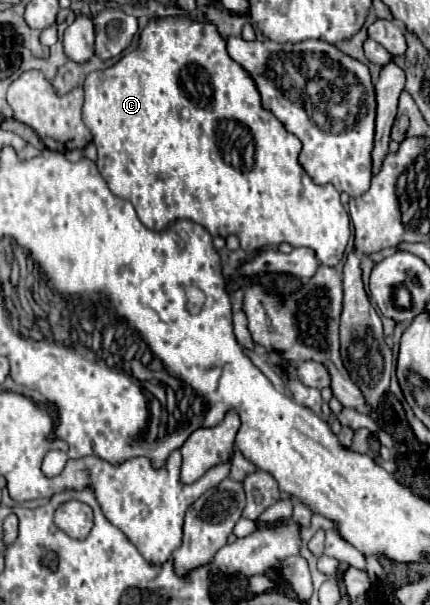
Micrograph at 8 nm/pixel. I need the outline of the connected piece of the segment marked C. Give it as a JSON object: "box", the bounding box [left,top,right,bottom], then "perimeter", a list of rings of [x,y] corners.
{"box":[83,17,351,267],"perimeter":[[[189,17],[151,19],[147,23],[147,27],[141,31],[137,49],[127,53],[113,67],[109,67],[105,71],[89,73],[83,87],[85,87],[83,121],[93,133],[93,143],[99,153],[97,167],[99,167],[103,179],[107,181],[109,189],[113,191],[113,195],[133,203],[133,207],[145,227],[149,227],[153,231],[163,231],[175,219],[189,219],[189,221],[201,223],[213,237],[237,235],[241,241],[241,249],[247,253],[255,253],[261,247],[279,245],[285,241],[293,247],[311,247],[317,253],[319,263],[323,263],[323,265],[335,267],[341,261],[347,241],[349,241],[349,235],[351,235],[351,223],[349,223],[349,215],[347,215],[345,207],[341,205],[339,191],[331,185],[315,185],[313,179],[309,179],[309,175],[305,175],[303,167],[297,161],[299,151],[301,151],[301,141],[293,133],[289,133],[273,113],[269,113],[261,107],[261,97],[259,97],[259,91],[257,91],[253,79],[249,79],[249,75],[245,75],[245,69],[241,65],[237,65],[237,63],[233,63],[233,59],[229,59],[225,39],[217,33],[215,25],[201,23],[201,21],[195,21]]]}

